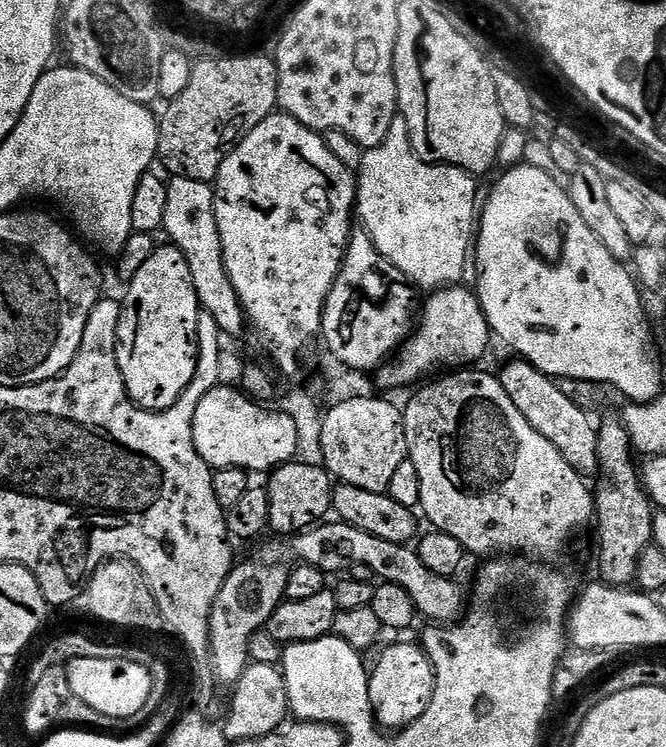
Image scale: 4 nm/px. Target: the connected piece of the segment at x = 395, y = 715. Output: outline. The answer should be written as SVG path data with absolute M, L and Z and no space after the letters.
M419 643L392 644L377 660L368 680L368 700L372 703L375 723L381 729L403 730L411 726L430 706L434 698L436 671L428 653Z

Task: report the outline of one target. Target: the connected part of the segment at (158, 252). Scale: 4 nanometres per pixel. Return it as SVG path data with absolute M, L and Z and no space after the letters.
M157 246L154 254L150 254L150 259L138 269L138 274L127 281L126 288L128 293L122 296L116 335L118 370L122 370L128 397L136 407L144 412L164 412L167 408L172 408L174 402L182 398L186 386L190 386L196 373L196 359L200 357L198 337L202 309L182 250L171 246Z

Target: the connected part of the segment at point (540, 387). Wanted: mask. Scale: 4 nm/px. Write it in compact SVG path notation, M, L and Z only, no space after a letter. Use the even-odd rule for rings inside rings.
M512 358L512 361L498 372L498 379L506 394L510 394L510 402L518 406L522 418L526 418L526 422L530 422L530 426L534 426L534 430L538 430L538 434L546 438L546 442L552 443L558 449L558 454L562 454L562 458L570 462L575 472L585 478L595 477L599 473L597 425L591 415L574 404L572 398L567 396L565 389L553 377L542 374L527 360Z

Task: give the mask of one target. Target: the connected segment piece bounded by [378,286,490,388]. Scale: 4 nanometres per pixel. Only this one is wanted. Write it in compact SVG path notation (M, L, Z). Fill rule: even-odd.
M453 286L451 288L441 288L433 291L428 301L423 301L422 315L418 320L418 327L400 348L398 355L387 361L379 369L380 384L384 388L404 388L407 384L415 382L419 376L427 374L431 368L440 368L445 364L445 369L460 370L465 366L476 366L484 356L484 351L488 348L488 336L490 340L490 329L488 319L484 316L484 311L480 305L480 300L476 297L475 291L464 289L464 286Z

